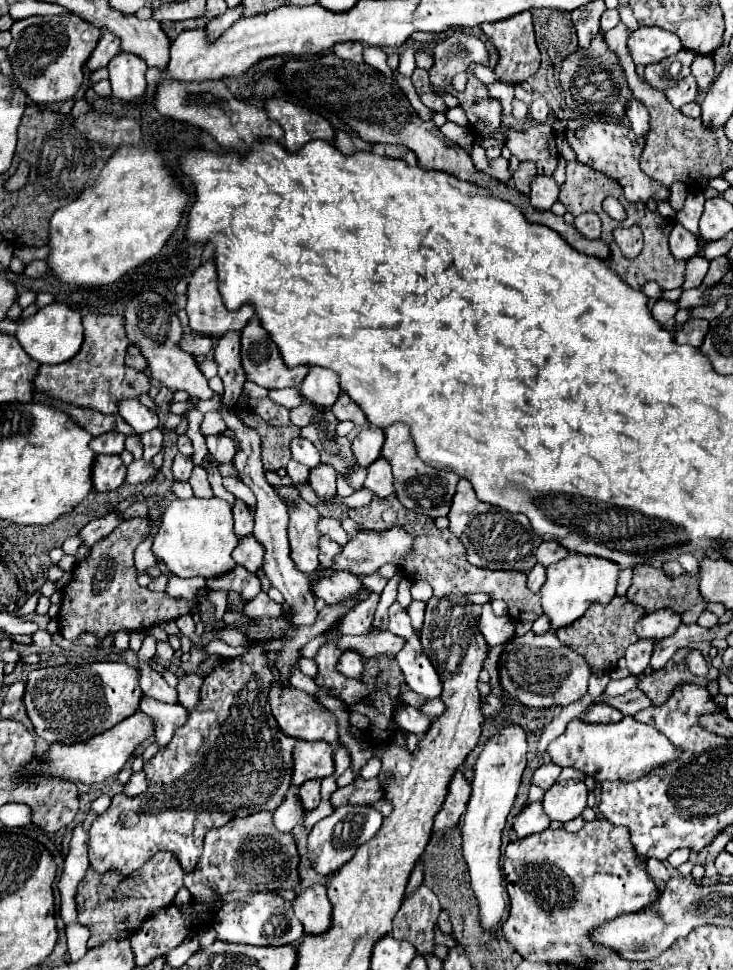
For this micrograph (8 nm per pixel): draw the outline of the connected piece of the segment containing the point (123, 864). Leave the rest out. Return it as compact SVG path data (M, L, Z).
M248 646L242 656L216 664L214 670L204 676L200 704L190 710L186 724L176 730L170 746L158 750L158 754L144 766L150 782L148 790L134 798L126 794L114 796L110 808L94 820L88 832L88 858L96 872L118 870L124 876L130 876L160 850L172 852L182 870L192 872L202 856L202 840L208 830L224 826L228 820L256 814L258 810L274 812L280 806L282 796L290 788L292 750L296 742L278 730L272 716L268 692L274 676L266 654L268 650L262 646Z

